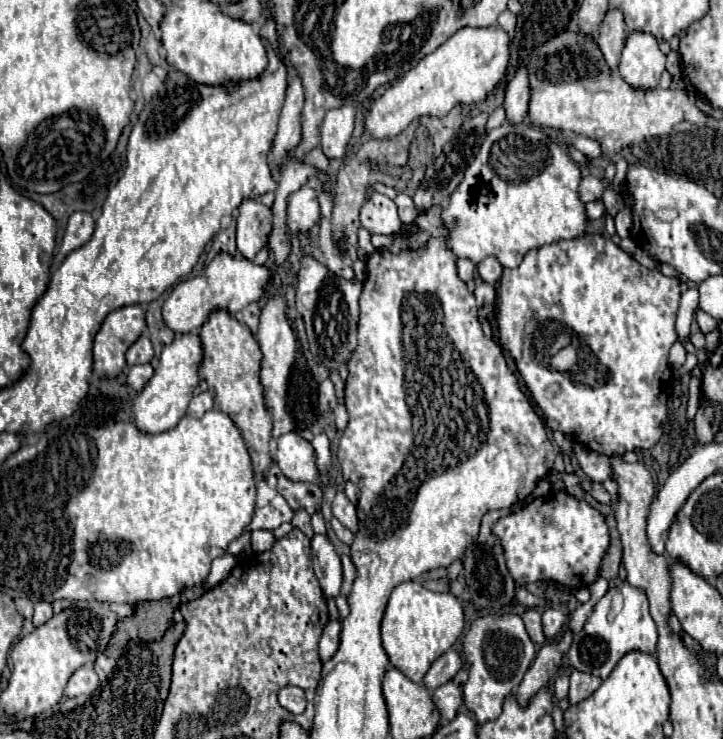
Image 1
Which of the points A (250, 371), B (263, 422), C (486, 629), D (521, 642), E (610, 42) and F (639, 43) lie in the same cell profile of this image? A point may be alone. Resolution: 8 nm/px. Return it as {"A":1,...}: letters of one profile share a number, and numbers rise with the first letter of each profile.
{"A":1,"B":1,"C":2,"D":2,"E":3,"F":4}

